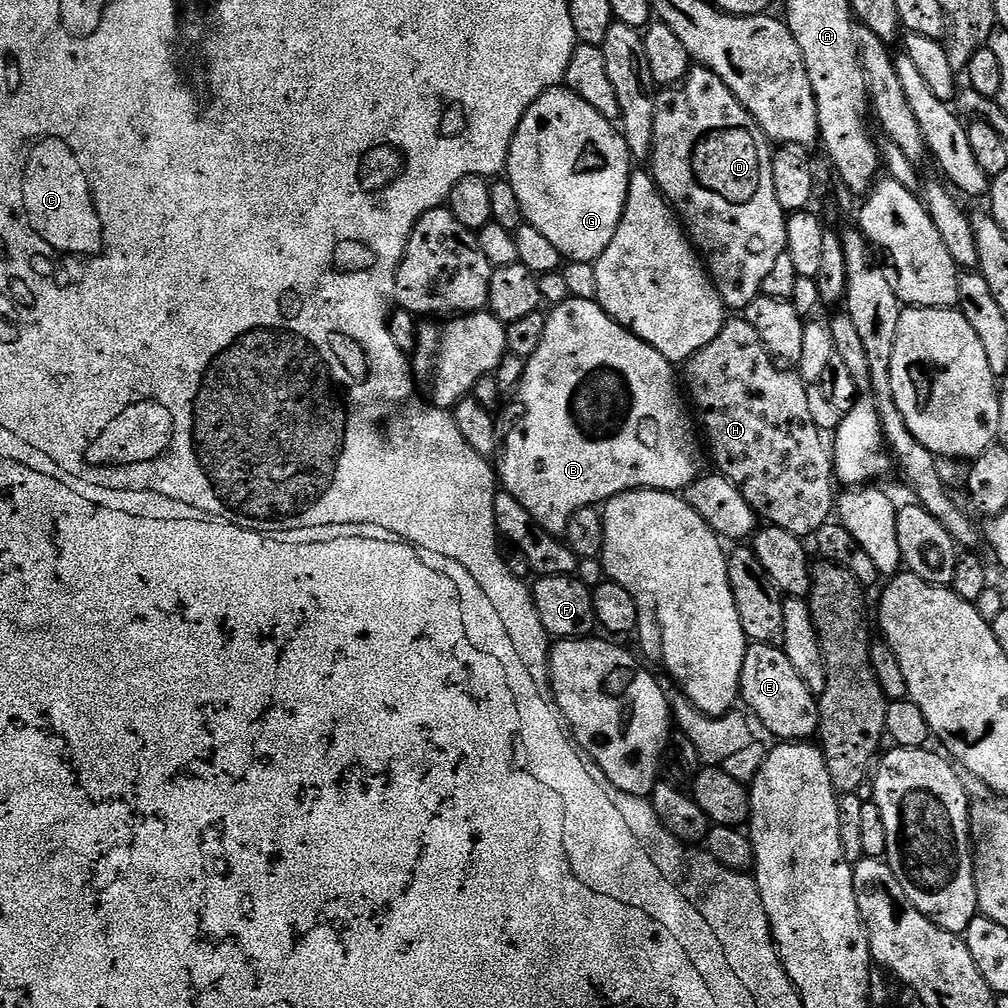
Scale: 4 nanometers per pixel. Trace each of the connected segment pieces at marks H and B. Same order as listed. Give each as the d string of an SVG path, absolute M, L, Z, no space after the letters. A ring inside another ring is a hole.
M728 318L714 342L702 346L702 350L695 352L683 365L682 380L688 383L692 404L708 435L715 471L740 491L761 521L773 528L790 530L795 536L812 538L834 516L834 460L829 449L828 452L824 449L822 431L810 418L806 383L799 371L787 372L784 368L787 367L781 366L768 353L762 338L758 338L758 330L754 330L750 322Z
M575 298L563 300L547 313L547 318L542 342L534 350L534 354L527 357L524 376L520 380L518 395L520 395L520 404L524 407L524 417L520 420L520 428L512 428L505 436L504 433L502 436L502 447L498 452L499 487L509 492L514 498L518 498L522 506L526 506L526 510L530 510L530 518L534 518L534 522L538 522L542 530L559 537L563 537L566 522L570 520L570 514L574 514L574 510L603 505L623 492L635 492L637 488L653 488L655 492L683 493L684 489L701 475L702 468L700 468L700 452L696 449L696 436L692 433L692 424L684 413L684 404L680 401L679 390L676 389L678 372L672 361L658 354L658 350L642 342L633 332L626 331L618 321L609 318L595 300Z

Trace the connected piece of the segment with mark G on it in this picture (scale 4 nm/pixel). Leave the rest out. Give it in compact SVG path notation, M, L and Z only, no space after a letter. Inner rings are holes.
M561 86L551 88L550 91L542 93L532 103L530 110L526 110L526 114L522 118L522 122L512 139L510 154L508 155L506 178L510 182L510 186L514 186L514 194L518 194L518 202L522 202L525 221L538 229L550 242L554 242L554 246L558 246L561 257L567 258L569 261L577 260L578 262L590 264L602 255L606 250L606 246L610 246L610 242L614 238L616 228L620 224L620 219L626 206L628 187L630 186L630 178L633 171L634 161L632 159L632 152L626 146L624 133L620 131L619 127L613 121L602 118L602 114L598 114L598 110L594 110L594 106L590 106L590 102L578 98L578 94L574 94L567 86Z

